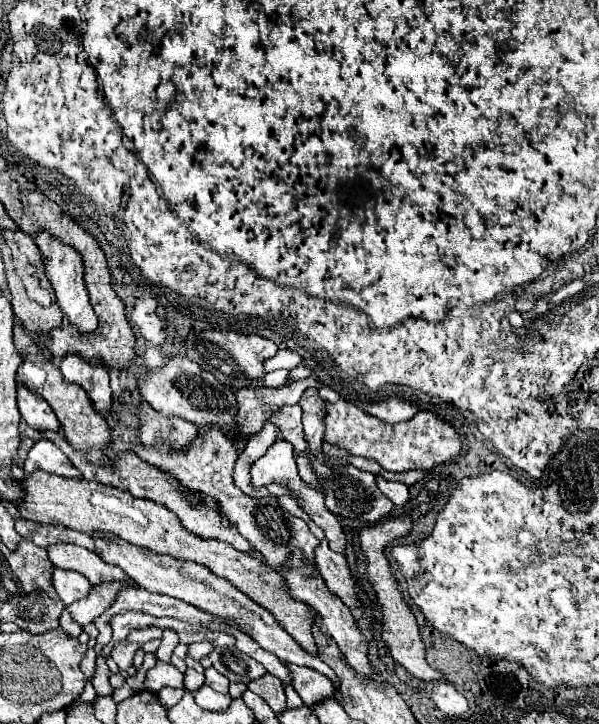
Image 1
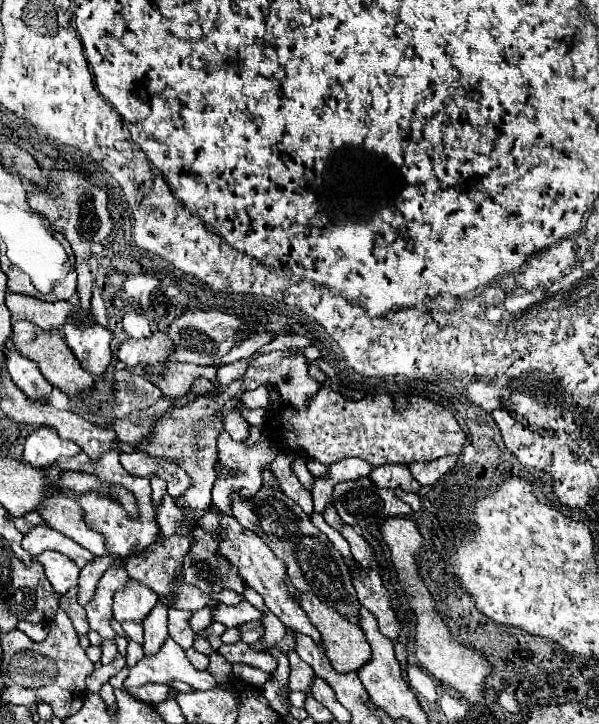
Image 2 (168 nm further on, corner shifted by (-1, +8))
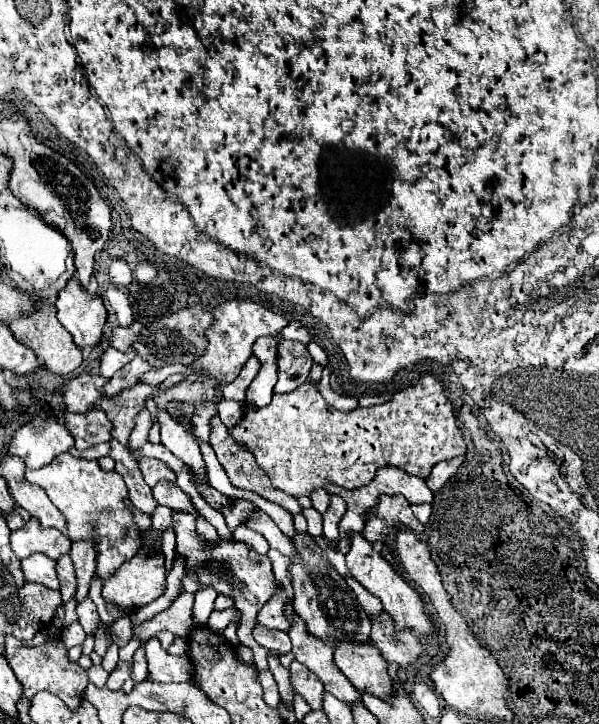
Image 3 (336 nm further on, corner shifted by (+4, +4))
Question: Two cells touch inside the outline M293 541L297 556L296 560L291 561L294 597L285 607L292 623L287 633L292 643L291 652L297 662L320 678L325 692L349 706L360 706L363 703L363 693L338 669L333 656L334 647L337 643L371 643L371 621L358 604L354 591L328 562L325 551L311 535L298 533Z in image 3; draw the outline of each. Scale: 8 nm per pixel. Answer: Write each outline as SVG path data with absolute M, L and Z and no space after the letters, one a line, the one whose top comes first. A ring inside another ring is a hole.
M298 533L293 541L297 557L291 561L294 592L291 604L306 623L307 632L333 648L337 643L371 643L371 621L344 577L328 562L325 551L309 534Z
M291 603L285 607L285 612L292 623L287 634L292 643L291 652L297 662L320 678L325 692L349 706L360 706L363 703L363 693L359 692L338 669L333 656L334 648L322 640L314 639L314 636L307 632L306 623L303 623Z

